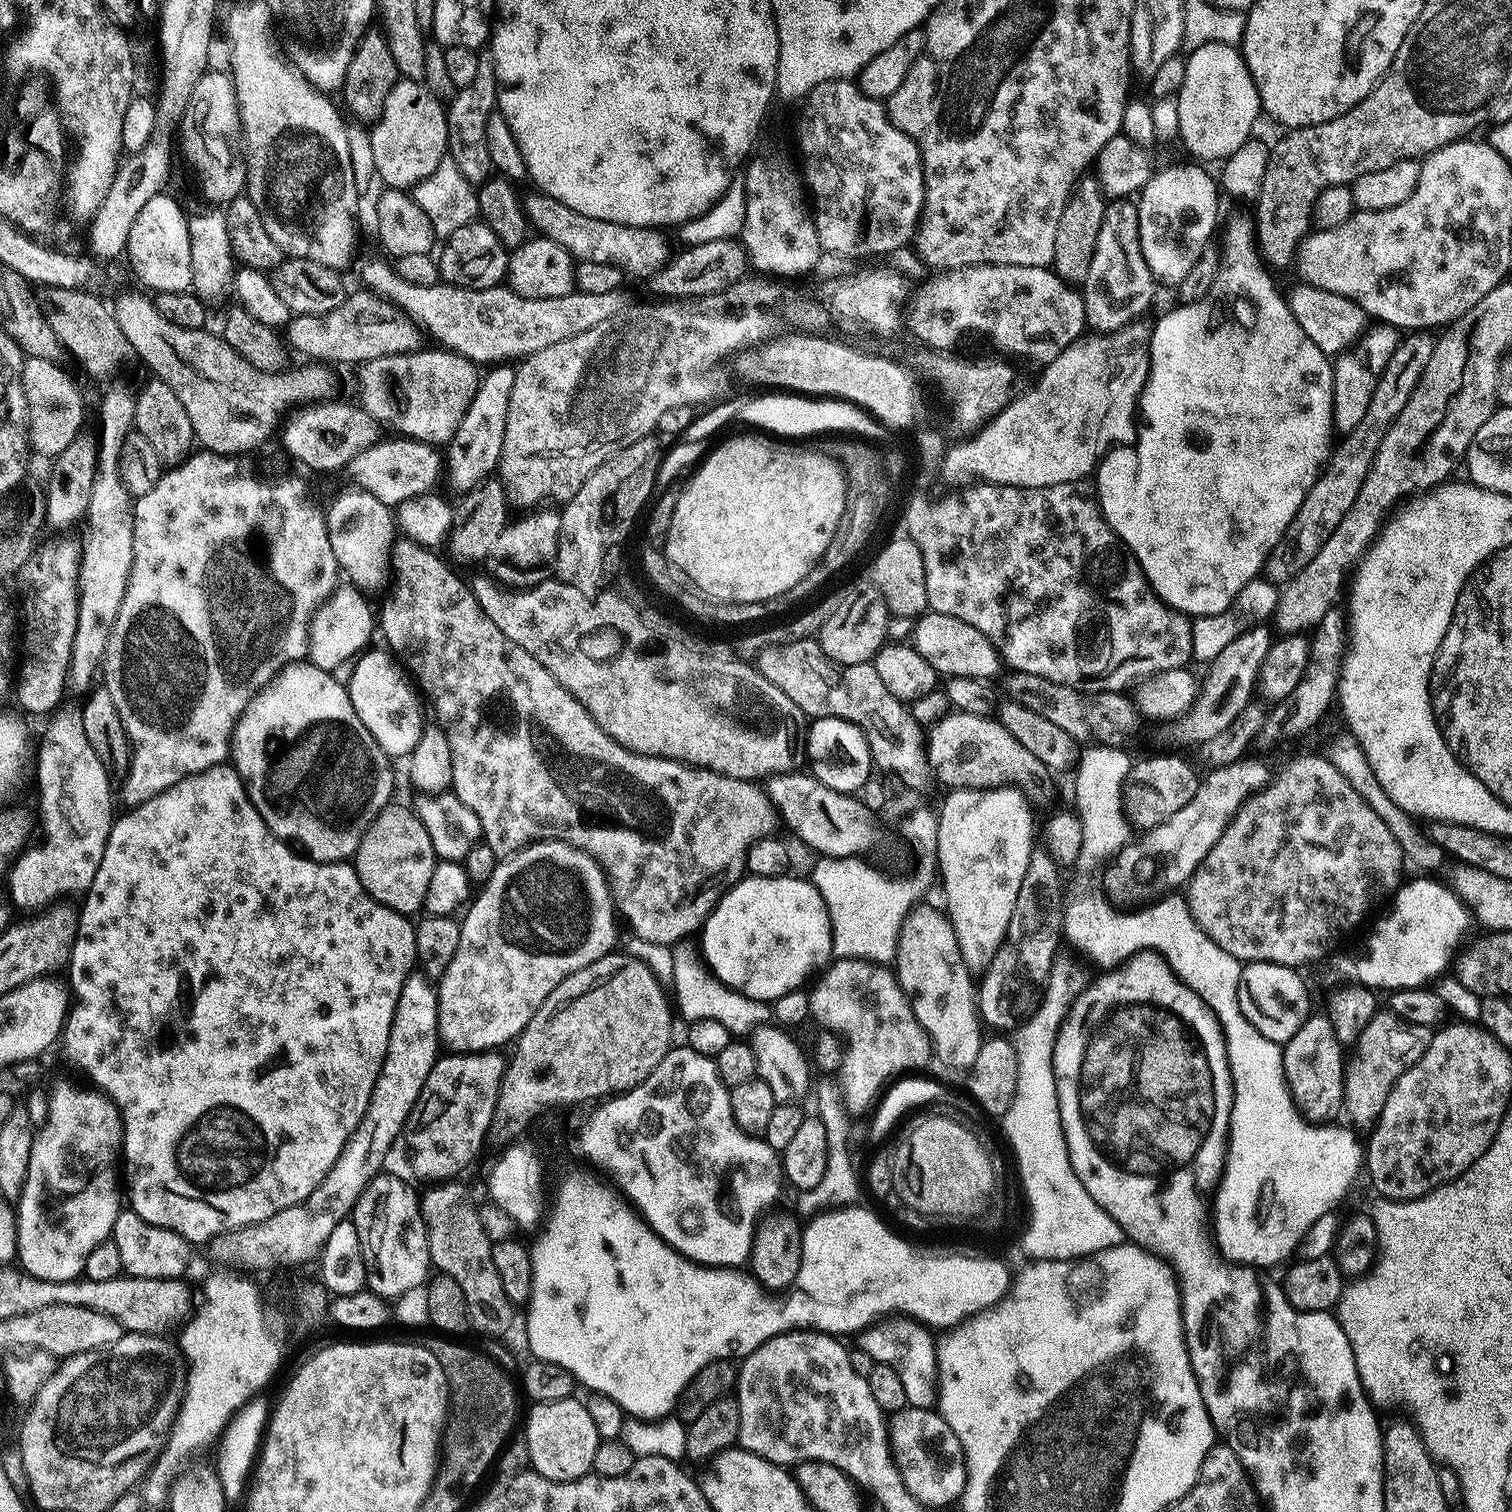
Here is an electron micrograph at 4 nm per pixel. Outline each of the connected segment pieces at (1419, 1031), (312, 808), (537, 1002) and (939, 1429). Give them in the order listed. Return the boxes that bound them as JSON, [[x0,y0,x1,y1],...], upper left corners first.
[[1343,1010,1433,1129],[230,662,393,862],[436,840,617,1054],[890,1406,968,1508]]

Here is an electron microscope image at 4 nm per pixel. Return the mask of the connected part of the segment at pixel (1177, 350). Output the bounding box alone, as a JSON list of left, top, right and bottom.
[1094,238,1333,614]

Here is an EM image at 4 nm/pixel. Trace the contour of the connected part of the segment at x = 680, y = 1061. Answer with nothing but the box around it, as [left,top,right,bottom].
[594,1046,782,1266]

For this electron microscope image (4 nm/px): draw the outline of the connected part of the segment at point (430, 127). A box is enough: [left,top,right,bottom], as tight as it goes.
[371,79,448,190]

